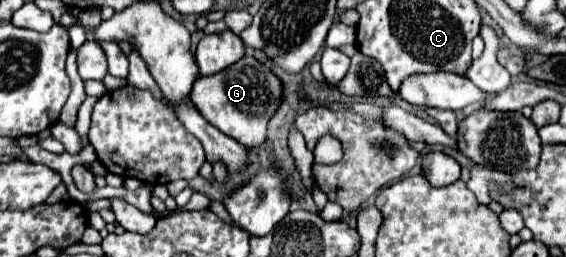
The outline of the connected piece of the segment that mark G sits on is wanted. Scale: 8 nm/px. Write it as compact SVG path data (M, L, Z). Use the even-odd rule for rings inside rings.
M243 57L217 75L199 77L193 83L191 101L201 115L221 133L239 141L245 147L255 147L265 141L265 127L281 101L281 81L255 57Z

